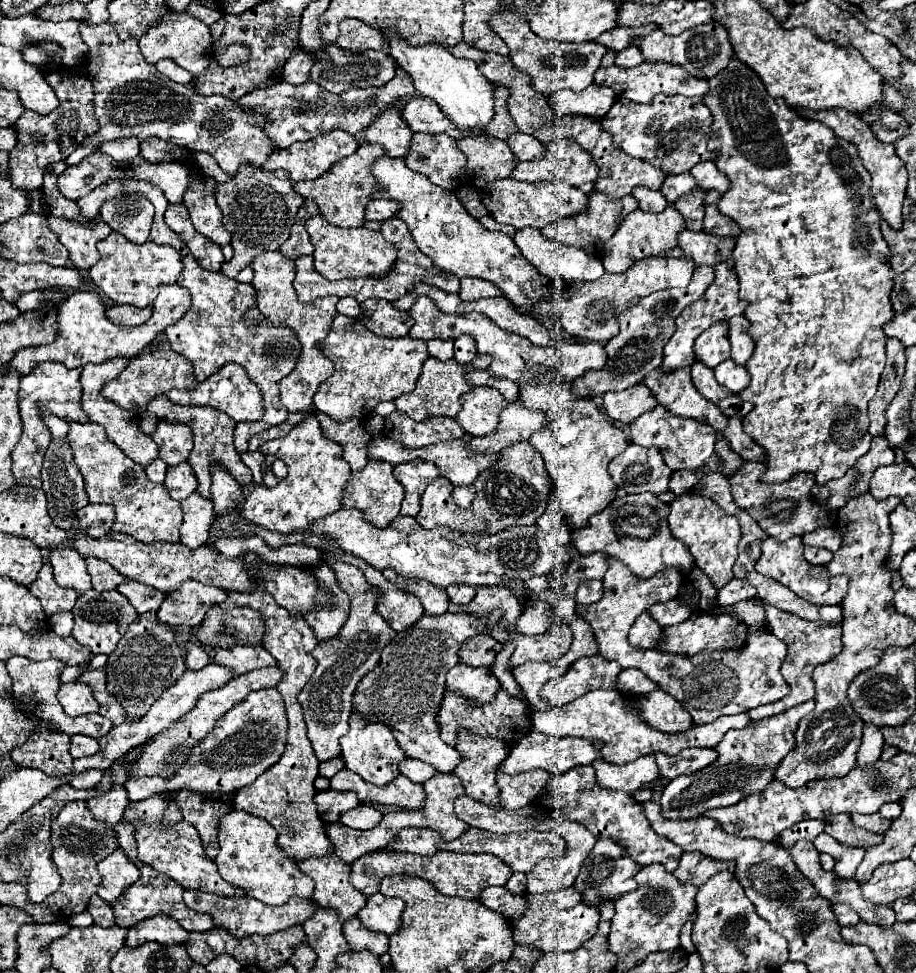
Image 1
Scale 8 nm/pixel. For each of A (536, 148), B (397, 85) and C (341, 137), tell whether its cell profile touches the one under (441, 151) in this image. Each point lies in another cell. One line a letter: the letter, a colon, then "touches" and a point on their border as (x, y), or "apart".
A: apart
B: apart
C: apart

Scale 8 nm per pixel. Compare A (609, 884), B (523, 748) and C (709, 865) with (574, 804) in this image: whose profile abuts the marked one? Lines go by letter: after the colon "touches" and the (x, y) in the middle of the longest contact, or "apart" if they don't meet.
A: touches (622, 848)
B: touches (571, 768)
C: touches (678, 862)

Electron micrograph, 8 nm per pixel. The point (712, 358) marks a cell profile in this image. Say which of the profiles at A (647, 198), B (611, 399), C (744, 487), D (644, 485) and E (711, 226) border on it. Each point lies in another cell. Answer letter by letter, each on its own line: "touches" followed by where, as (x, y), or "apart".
A: apart
B: apart
C: apart
D: apart
E: apart

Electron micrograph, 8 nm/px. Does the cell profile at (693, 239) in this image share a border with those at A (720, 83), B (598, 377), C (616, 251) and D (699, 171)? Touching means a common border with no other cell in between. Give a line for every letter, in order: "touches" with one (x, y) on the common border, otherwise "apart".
A: touches (731, 252)
B: touches (705, 265)
C: touches (678, 235)
D: apart

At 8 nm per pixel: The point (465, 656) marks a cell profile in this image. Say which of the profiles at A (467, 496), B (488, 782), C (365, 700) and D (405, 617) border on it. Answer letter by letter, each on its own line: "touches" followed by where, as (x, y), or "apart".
A: apart
B: apart
C: touches (463, 642)
D: apart

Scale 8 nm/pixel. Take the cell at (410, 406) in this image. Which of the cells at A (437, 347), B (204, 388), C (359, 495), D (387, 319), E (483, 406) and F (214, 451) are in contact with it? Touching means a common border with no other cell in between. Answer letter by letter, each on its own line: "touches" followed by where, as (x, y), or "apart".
A: touches (440, 359)
B: apart
C: apart
D: apart
E: touches (459, 400)
F: apart

